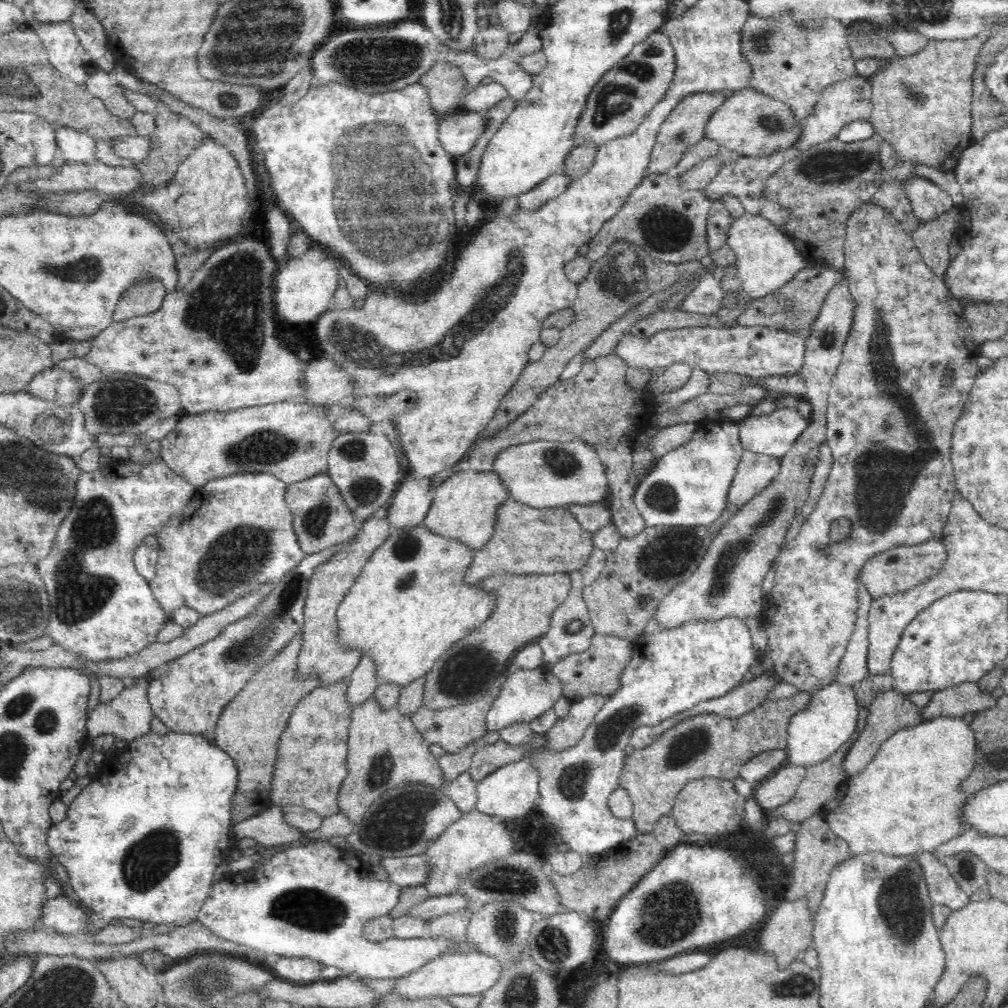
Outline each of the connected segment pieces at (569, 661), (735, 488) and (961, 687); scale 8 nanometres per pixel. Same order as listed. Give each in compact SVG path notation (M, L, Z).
M595 634L591 645L584 652L566 655L566 658L549 666L549 670L562 682L571 703L579 702L591 695L610 697L619 690L623 673L632 660L632 652L635 649L635 643L630 639Z
M743 451L740 465L727 494L727 504L741 507L752 500L778 476L780 466L781 459Z
M966 682L934 691L932 699L921 712L924 721L940 716L960 718L968 713L978 714L992 709L996 704L997 699L991 692L982 691L976 683Z

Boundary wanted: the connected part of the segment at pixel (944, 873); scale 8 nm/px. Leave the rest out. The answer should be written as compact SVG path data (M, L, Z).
M932 852L919 853L917 861L921 864L934 906L944 906L956 911L962 910L972 900L952 878L949 868Z

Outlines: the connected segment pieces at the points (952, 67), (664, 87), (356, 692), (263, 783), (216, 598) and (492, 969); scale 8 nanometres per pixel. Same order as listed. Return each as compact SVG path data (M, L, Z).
M990 26L966 40L930 40L920 52L914 52L912 56L898 55L898 58L882 64L880 70L869 78L873 88L870 120L854 120L837 134L837 139L844 143L877 137L894 147L894 152L898 153L898 166L882 174L882 187L874 194L872 202L886 208L909 235L922 221L914 217L903 184L908 177L917 175L913 168L918 163L944 172L953 171L959 157L973 142L973 72L980 49L991 37L992 29Z
M660 30L636 43L629 55L614 65L592 88L574 129L576 144L595 142L600 147L618 136L628 136L642 124L673 83L676 55L670 39Z
M362 656L358 667L348 677L346 701L354 708L373 697L380 685L375 662L369 656Z
M303 629L255 674L254 679L236 696L220 715L216 728L216 746L234 759L239 772L236 794L232 802L232 828L250 816L258 816L270 807L270 788L278 746L287 728L288 718L310 692L321 686L318 677L298 679L298 655Z
M236 472L210 480L195 490L186 508L176 512L172 520L156 535L158 562L155 577L149 580L150 588L165 612L168 621L173 614L187 606L202 617L214 614L246 594L258 590L262 584L278 584L283 576L296 568L307 555L298 542L293 527L293 514L286 502L288 484L268 472Z
M474 950L466 954L448 953L433 958L409 975L398 977L391 992L408 1000L432 996L446 999L454 994L482 995L498 982L502 972L501 964L493 956L474 952Z

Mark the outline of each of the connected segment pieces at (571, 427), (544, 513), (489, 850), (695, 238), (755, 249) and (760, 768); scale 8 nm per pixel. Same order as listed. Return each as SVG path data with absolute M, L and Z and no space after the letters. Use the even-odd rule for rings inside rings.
M615 353L598 356L594 360L586 359L576 376L568 380L558 380L539 396L532 408L522 413L522 416L518 416L518 420L510 422L496 436L480 440L476 448L470 452L466 468L477 472L491 472L494 461L502 449L534 440L570 442L572 438L578 438L582 434L582 428L594 430L594 426L598 426L586 422L594 422L594 420L612 422L614 418L616 424L600 424L600 440L583 441L596 447L598 458L606 467L612 524L623 538L636 536L644 530L645 520L633 501L636 487L641 479L633 473L633 440L638 435L645 434L648 427L652 426L651 418L656 415L656 411L653 398L649 398L648 392L634 392L629 388L626 372L626 362Z
M509 498L497 508L493 535L475 552L465 574L465 583L477 584L488 576L504 572L526 575L556 572L571 574L588 562L594 549L593 535L581 527L577 518L566 507L539 509Z
M477 812L464 813L460 820L450 824L438 838L431 840L425 850L429 873L425 880L430 897L439 897L456 893L458 886L466 880L470 872L482 868L494 860L506 858L513 852L514 841L504 822Z
M666 173L647 175L638 187L630 192L630 198L626 200L626 204L622 206L618 214L610 218L602 226L602 230L589 240L590 248L585 258L591 262L599 260L609 252L609 246L613 242L623 240L633 246L638 246L647 257L664 263L681 264L694 260L700 261L703 257L710 255L707 243L707 224L713 201L706 197L706 191L703 189L684 189L679 177L669 178Z
M744 214L735 218L727 236L727 244L736 253L738 280L744 293L759 299L790 282L803 268L807 260L788 236L776 229L771 221L761 215Z
M786 749L762 751L752 757L740 770L739 776L747 783L756 784L770 777L776 770L787 764Z

